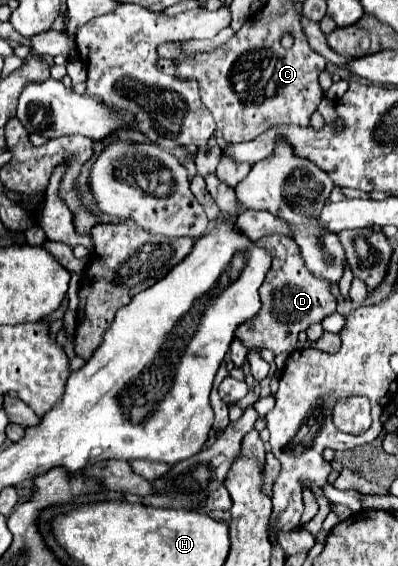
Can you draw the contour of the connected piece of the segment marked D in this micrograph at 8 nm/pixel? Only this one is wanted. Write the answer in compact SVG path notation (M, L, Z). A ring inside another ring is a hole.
M263 236L261 240L255 242L259 248L265 248L271 254L271 268L267 272L265 284L261 286L261 312L257 316L253 316L253 320L247 320L245 324L241 324L241 328L237 328L235 336L247 346L247 348L269 348L273 354L281 354L281 352L293 352L297 348L297 336L299 332L307 330L311 324L321 322L325 316L333 314L337 308L337 300L331 292L331 284L329 280L321 280L317 276L313 276L307 268L305 262L301 260L301 252L295 244L293 238L289 236Z

